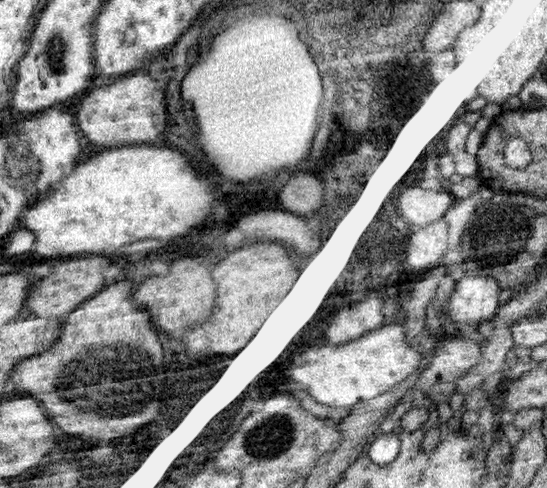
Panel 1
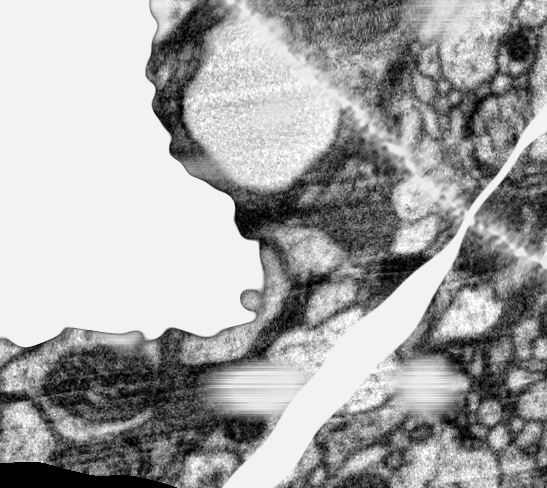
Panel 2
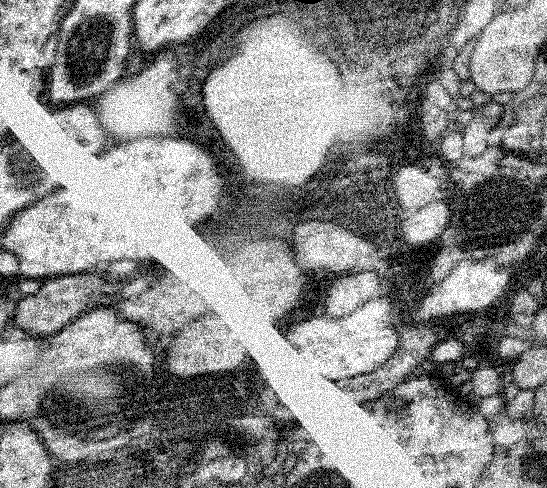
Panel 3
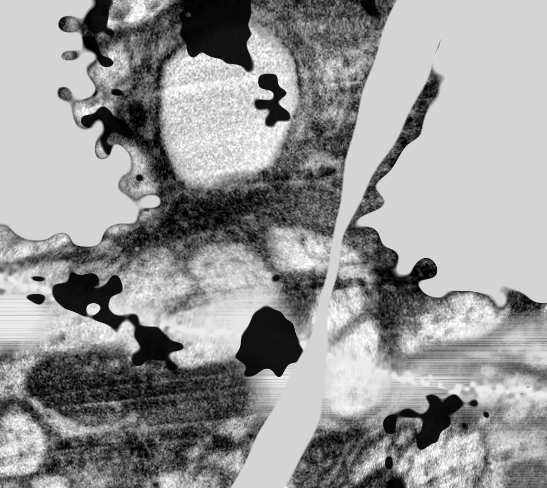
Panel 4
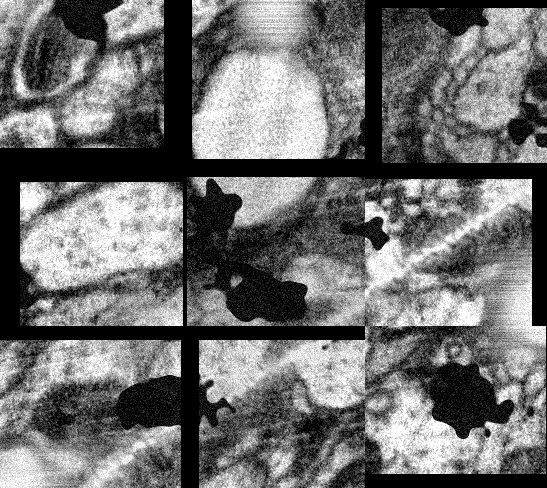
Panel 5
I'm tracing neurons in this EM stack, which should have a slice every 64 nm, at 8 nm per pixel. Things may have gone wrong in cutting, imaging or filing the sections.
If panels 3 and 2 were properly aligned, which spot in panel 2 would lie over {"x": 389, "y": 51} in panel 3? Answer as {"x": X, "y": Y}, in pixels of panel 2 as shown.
{"x": 360, "y": 48}

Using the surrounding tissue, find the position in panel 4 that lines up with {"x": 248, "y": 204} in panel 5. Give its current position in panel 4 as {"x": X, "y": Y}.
{"x": 209, "y": 168}

